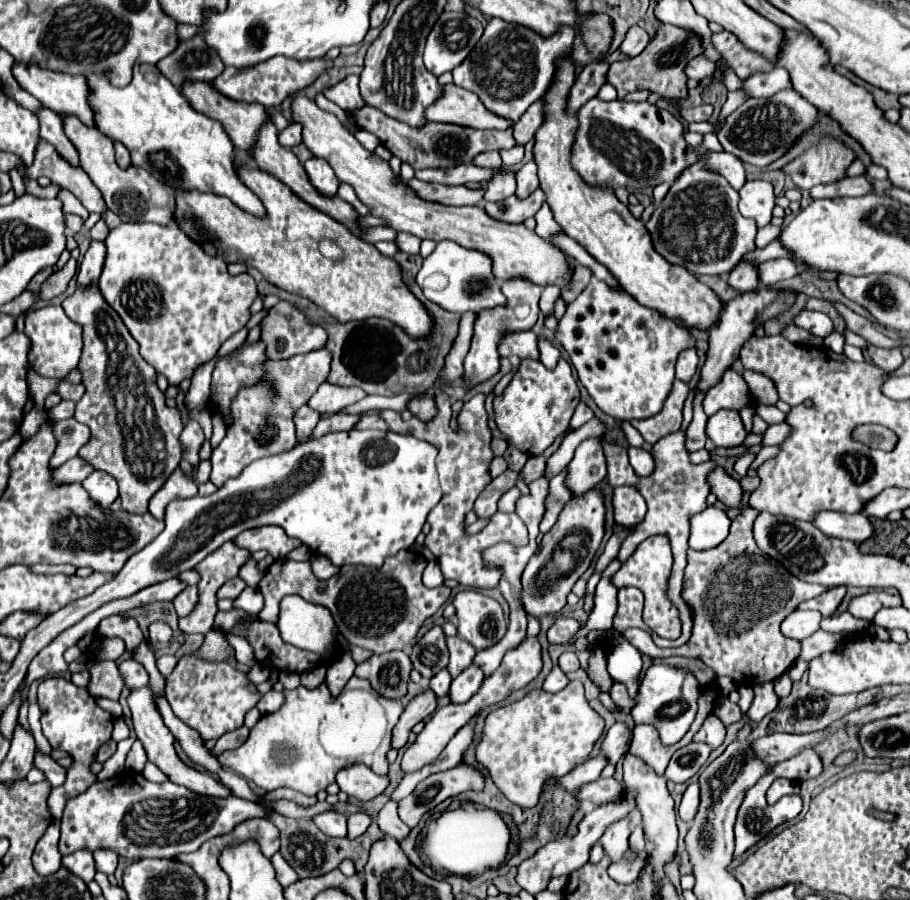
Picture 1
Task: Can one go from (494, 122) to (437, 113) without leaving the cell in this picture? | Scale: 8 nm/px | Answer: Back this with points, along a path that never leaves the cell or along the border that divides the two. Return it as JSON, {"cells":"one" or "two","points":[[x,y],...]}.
{"cells":"one","points":[[466,119]]}

